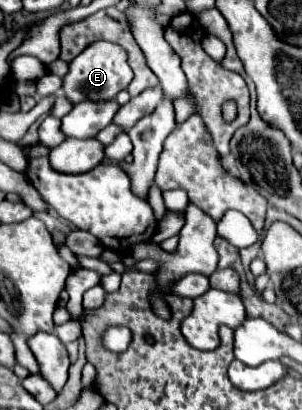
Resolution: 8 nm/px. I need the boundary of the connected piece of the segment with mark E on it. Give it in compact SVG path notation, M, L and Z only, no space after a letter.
M94 42L68 64L68 74L62 80L62 90L72 104L84 100L104 102L114 100L114 96L120 90L126 90L130 80L132 80L132 68L126 62L126 52L112 42Z

